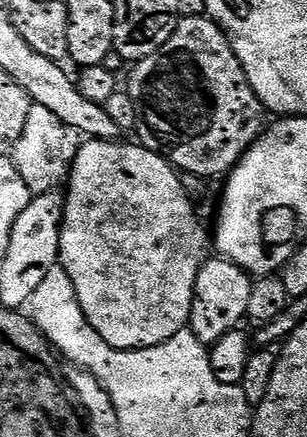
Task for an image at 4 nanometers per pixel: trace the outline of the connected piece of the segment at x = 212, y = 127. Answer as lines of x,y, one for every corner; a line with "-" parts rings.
209,51
205,63
193,55
193,67
189,67
189,71
182,67
181,73
173,75
169,83
156,78
150,83
145,103
143,99
143,127
149,130
149,136
143,139
144,146
164,155
178,172
186,176
198,175
201,179
228,176
267,126
266,109
255,89
251,89
247,73
243,73
243,65
239,65
239,57
235,57
233,51

